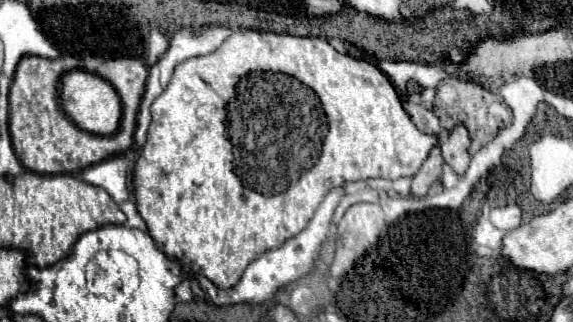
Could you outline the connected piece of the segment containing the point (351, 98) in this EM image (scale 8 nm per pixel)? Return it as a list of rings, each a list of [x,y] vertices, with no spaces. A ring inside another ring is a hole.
[[[253,29],[235,31],[213,53],[179,63],[165,91],[151,105],[147,141],[131,175],[137,211],[157,249],[167,257],[177,259],[193,273],[205,275],[219,289],[229,289],[241,279],[245,265],[253,261],[253,257],[261,255],[265,249],[275,249],[305,229],[317,205],[333,187],[371,177],[413,177],[437,143],[441,143],[445,163],[451,165],[457,175],[463,175],[469,165],[467,149],[471,143],[465,125],[457,125],[447,135],[447,141],[421,133],[401,107],[395,91],[395,87],[399,89],[411,79],[421,87],[435,89],[447,77],[443,67],[411,61],[379,61],[377,67],[337,53],[327,39]],[[313,95],[321,101],[321,109],[313,107],[313,99],[309,99]],[[319,111],[325,113],[329,129],[323,137],[321,157],[317,161]]]

